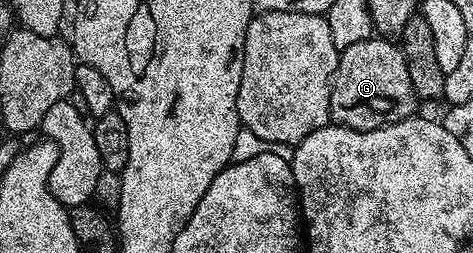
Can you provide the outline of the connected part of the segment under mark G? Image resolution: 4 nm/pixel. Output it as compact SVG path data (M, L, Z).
M373 35L369 39L361 39L361 43L353 43L353 47L345 47L339 55L335 68L335 78L331 81L331 121L350 129L380 129L383 125L392 125L403 121L416 112L417 98L413 91L413 83L409 83L409 67L405 63L405 55L394 40L383 35Z

